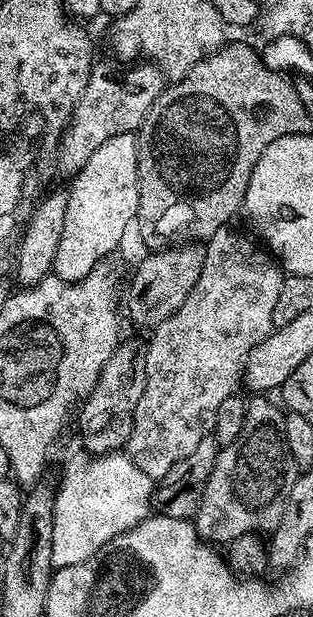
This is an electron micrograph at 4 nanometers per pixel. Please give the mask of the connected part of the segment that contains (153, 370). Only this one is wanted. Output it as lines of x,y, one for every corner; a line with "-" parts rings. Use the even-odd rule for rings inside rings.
228,226
219,228
204,244
203,273
199,273
199,281
195,281
195,287
191,289
191,293
187,293
187,301
183,301
183,305
179,305
177,312
171,317
167,317
167,321
163,321
158,327
152,328
150,335
153,336
147,339
145,349
147,385
143,385
143,397
139,397
139,405
135,405
135,421
127,444
127,454
136,467
141,469
143,473
147,473
147,477
151,477
154,481
160,481
167,473
167,469
171,469
171,465
179,465
179,461
183,461
183,457
189,456
197,448
199,441
203,441
203,437
211,434
215,425
215,413
219,413
219,405
223,405
223,401
227,401
227,397
234,394
242,382
245,362
251,353
251,349
255,349
255,345
262,343
273,332
275,301
279,301
279,289
285,280
282,268
278,266
268,250
262,249
256,242
253,244
247,236
229,230

